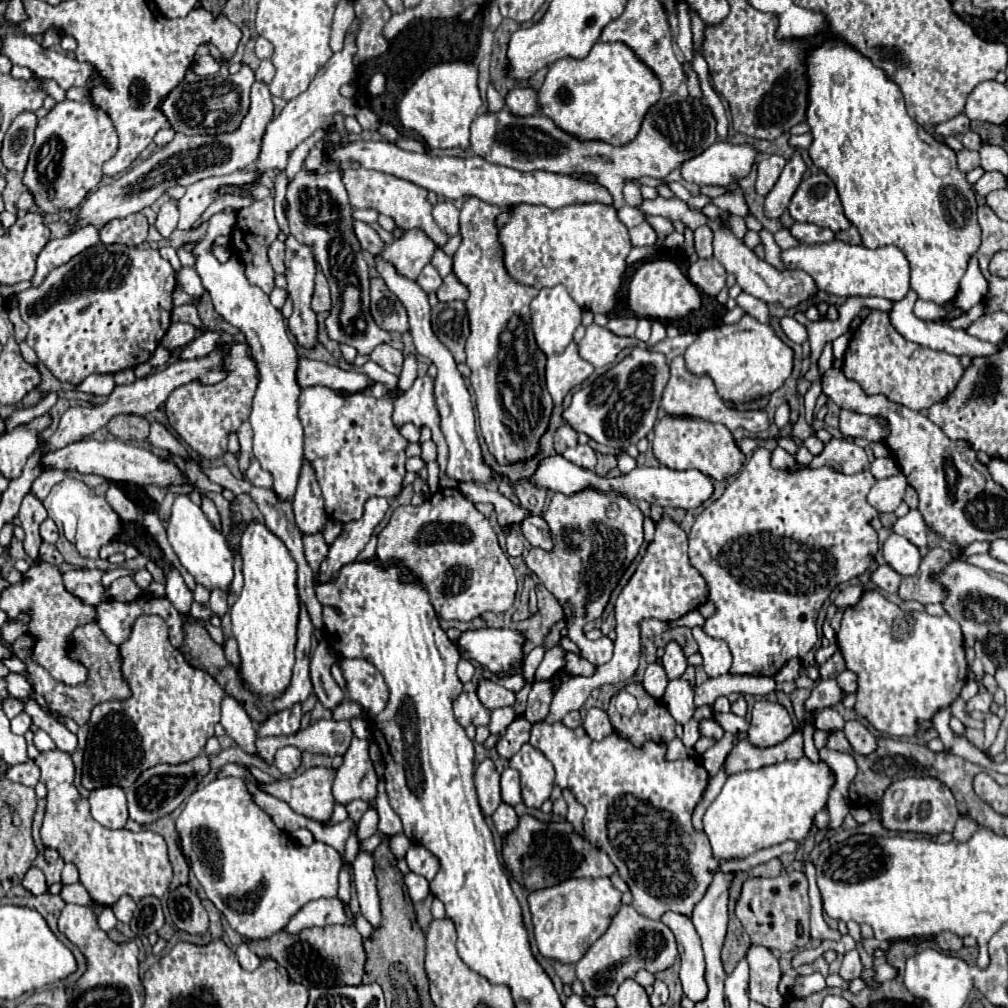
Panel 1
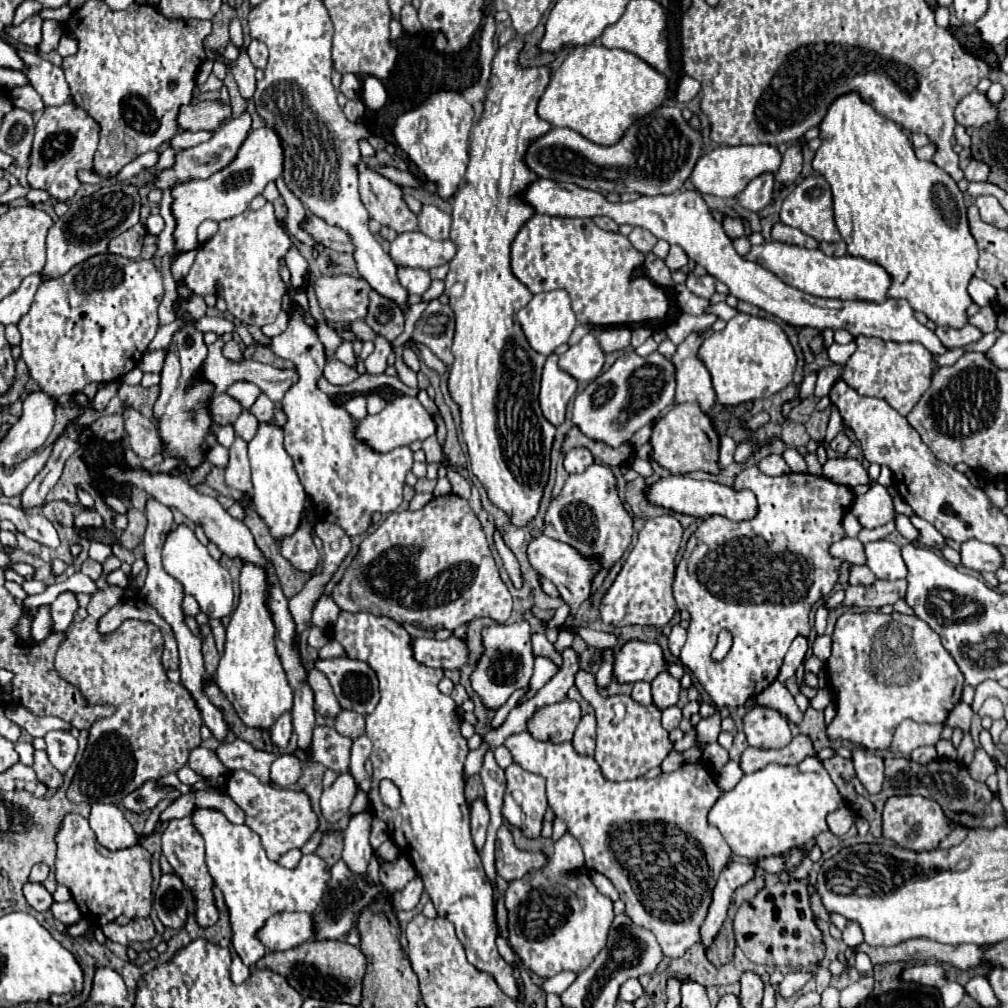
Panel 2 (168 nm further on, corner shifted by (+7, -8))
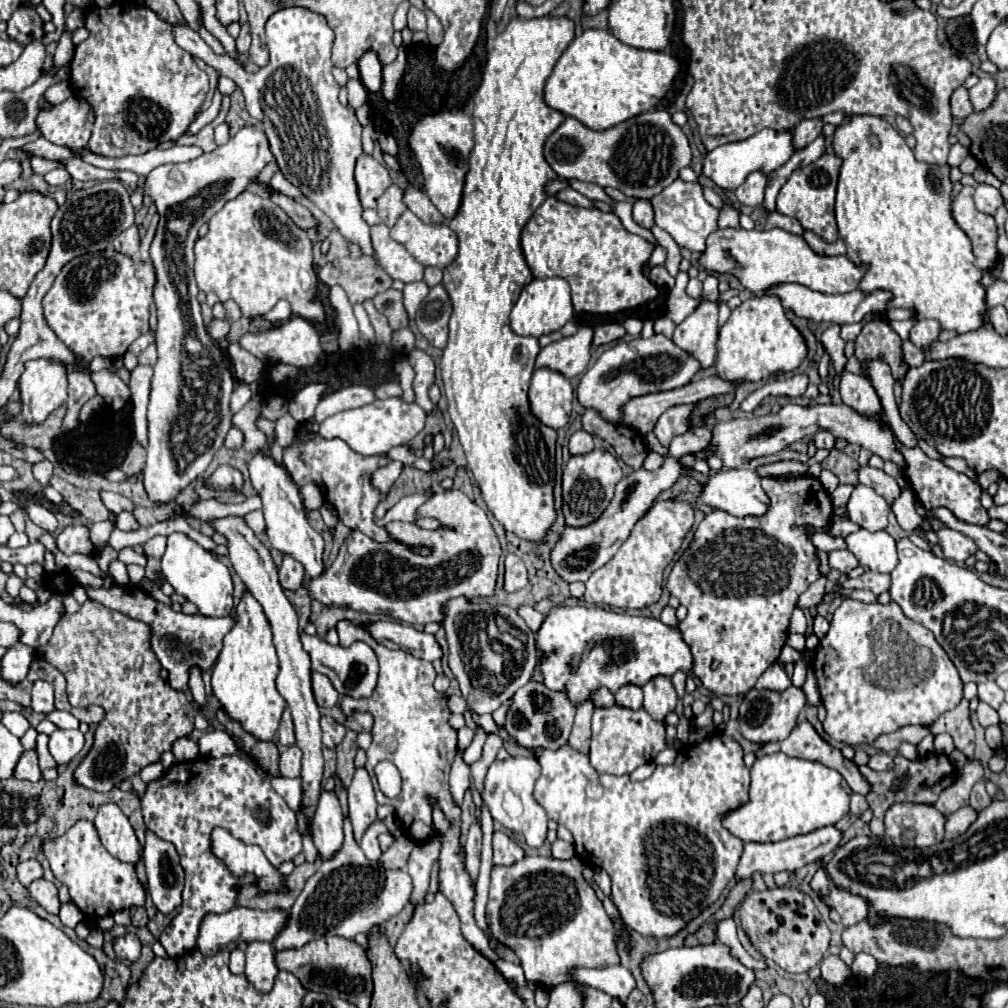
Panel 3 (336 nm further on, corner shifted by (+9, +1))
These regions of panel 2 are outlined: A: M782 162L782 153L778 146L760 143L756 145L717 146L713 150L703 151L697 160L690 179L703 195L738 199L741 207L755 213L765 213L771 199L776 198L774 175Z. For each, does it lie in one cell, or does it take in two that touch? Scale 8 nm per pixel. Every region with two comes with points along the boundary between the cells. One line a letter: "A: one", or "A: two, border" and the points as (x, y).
A: two, border (773, 175), (770, 172), (758, 174), (742, 189), (737, 198)

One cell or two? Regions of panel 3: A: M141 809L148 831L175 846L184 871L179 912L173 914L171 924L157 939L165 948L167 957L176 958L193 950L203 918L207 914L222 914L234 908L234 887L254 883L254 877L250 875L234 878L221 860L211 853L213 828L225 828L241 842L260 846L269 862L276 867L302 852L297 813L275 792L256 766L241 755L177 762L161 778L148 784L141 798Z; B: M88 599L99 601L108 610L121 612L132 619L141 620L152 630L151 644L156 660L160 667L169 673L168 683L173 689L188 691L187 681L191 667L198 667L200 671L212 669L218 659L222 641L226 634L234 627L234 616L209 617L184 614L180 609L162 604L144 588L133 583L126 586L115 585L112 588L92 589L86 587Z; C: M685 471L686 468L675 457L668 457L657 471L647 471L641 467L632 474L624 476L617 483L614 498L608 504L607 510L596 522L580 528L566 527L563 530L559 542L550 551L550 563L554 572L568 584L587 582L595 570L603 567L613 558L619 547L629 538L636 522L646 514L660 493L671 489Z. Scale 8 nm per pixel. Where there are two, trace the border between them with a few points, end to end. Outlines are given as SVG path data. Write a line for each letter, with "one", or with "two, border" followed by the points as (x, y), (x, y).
A: one
B: one
C: one

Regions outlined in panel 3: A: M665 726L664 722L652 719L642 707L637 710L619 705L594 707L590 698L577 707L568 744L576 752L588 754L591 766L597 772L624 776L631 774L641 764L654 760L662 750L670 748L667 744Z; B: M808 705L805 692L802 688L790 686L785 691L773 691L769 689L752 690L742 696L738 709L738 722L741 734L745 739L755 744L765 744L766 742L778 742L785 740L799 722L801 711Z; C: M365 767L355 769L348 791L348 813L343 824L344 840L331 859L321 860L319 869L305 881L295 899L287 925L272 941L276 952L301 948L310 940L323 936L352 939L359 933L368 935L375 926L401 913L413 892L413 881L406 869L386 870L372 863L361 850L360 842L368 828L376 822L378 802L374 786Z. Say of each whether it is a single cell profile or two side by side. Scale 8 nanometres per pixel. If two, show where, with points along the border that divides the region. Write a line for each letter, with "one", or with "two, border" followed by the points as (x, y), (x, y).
A: two, border (594, 707), (591, 715), (588, 753)
B: one
C: two, border (347, 815), (352, 827), (353, 838), (359, 843)

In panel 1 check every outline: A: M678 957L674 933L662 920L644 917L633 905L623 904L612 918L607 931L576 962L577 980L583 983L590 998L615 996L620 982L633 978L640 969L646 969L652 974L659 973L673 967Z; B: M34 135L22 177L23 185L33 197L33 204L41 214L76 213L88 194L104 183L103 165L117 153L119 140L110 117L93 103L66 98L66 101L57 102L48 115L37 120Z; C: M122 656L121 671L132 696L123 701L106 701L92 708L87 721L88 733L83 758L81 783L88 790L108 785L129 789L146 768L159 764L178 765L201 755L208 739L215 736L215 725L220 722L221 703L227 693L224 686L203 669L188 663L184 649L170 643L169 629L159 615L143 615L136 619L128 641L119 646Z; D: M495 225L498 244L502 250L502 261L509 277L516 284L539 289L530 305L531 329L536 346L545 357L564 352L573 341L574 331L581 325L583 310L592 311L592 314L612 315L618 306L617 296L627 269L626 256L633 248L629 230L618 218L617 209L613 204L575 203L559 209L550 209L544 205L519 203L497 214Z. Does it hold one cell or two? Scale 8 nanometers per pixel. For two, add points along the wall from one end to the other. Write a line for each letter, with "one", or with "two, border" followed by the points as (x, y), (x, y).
A: one
B: one
C: one
D: two, border (539, 290), (558, 283), (561, 284), (582, 310)

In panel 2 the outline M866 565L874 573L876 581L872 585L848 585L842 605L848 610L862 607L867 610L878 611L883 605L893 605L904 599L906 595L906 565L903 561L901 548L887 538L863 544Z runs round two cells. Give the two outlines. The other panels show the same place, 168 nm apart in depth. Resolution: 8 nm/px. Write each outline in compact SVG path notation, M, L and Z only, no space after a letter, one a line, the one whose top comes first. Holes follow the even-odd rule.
M887 538L863 544L866 565L876 579L906 579L906 565L901 548Z
M876 579L872 585L848 585L842 605L848 610L862 607L878 611L883 605L893 605L904 599L906 595L906 579Z

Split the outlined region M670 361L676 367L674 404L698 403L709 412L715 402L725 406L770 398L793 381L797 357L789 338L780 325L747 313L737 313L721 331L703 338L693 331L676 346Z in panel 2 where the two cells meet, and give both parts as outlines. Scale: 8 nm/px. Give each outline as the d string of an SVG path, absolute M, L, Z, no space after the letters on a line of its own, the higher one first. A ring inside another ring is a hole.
M737 313L721 331L703 338L698 357L712 378L715 402L725 406L770 398L793 381L797 357L789 338L780 325L747 313Z
M693 331L676 346L675 354L670 357L676 367L674 404L698 403L704 412L709 412L715 403L715 394L711 374L698 357L702 343L700 331Z

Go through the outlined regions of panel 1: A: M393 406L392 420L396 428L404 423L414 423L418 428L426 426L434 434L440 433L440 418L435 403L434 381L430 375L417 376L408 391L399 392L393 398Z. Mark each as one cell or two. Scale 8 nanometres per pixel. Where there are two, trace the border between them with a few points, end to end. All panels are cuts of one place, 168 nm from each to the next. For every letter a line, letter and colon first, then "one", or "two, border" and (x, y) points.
A: one

